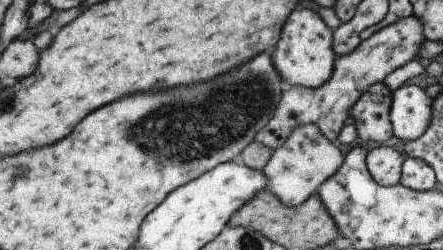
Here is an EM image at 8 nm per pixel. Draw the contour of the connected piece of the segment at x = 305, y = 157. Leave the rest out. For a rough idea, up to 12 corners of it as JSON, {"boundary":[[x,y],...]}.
{"boundary":[[318,127],[294,128],[261,171],[296,208],[343,159]]}

